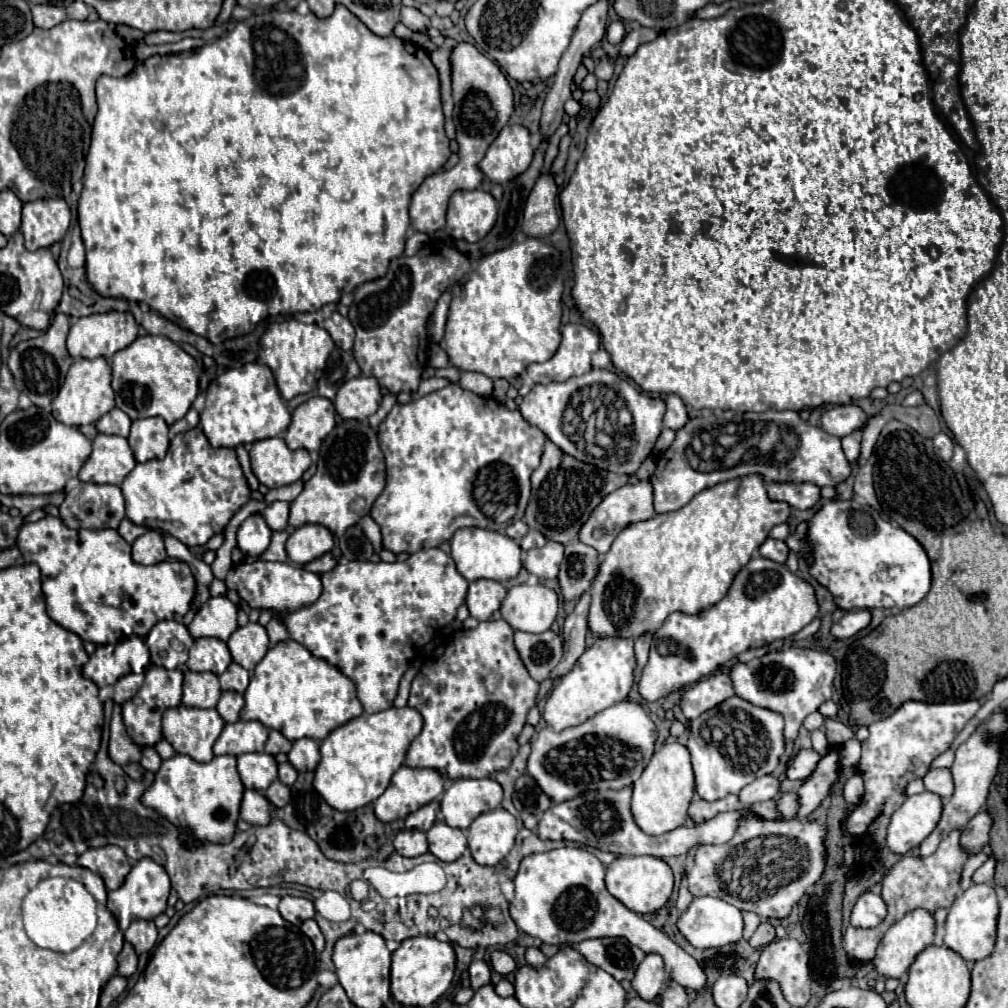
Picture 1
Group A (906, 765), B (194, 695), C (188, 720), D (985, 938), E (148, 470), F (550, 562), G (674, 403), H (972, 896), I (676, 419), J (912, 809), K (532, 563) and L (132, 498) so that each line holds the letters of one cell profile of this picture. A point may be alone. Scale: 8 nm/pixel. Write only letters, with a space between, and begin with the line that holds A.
A
B
C
D H
E L
F K
G I
J

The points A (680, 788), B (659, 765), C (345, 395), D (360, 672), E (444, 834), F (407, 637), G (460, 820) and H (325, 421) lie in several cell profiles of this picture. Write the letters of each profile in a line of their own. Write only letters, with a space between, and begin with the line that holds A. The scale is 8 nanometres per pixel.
A B
C
D F
E
G
H

